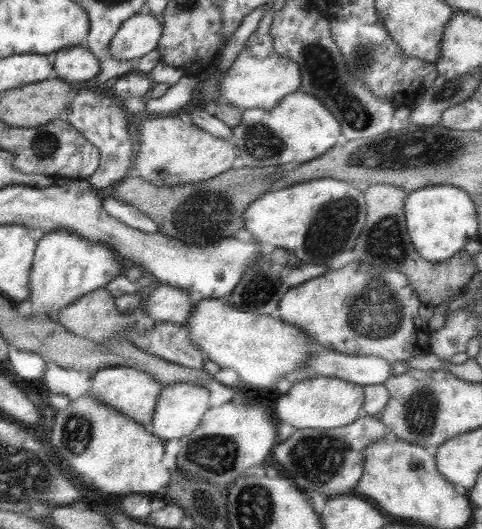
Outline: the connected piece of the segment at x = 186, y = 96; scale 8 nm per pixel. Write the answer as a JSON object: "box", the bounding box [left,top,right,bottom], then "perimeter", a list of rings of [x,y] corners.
{"box":[145,76,199,116],"perimeter":[[[184,76],[160,98],[148,98],[145,103],[145,112],[149,116],[166,116],[175,111],[187,111],[194,98],[194,90],[199,86],[197,78]]]}

